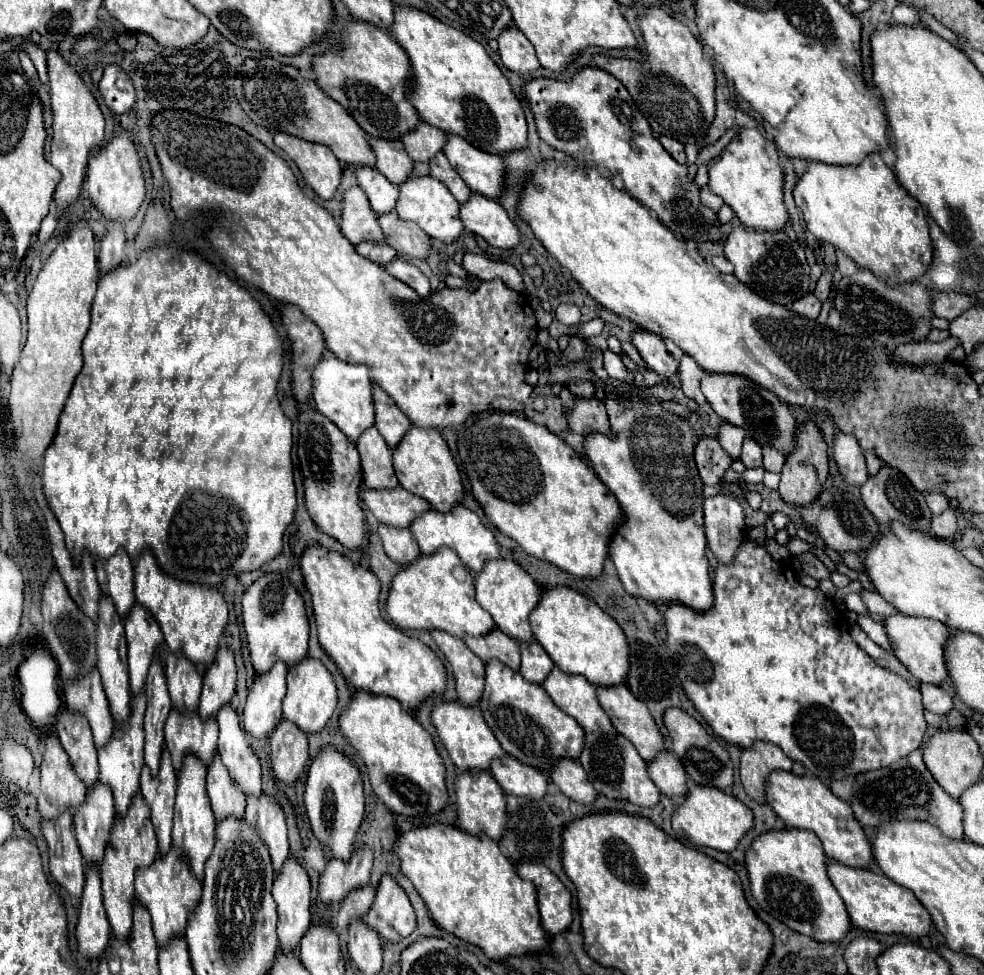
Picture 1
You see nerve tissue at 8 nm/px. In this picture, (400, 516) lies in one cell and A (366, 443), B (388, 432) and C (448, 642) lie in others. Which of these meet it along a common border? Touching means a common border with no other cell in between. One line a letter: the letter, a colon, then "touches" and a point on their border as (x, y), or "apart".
A: touches (379, 487)
B: apart
C: apart

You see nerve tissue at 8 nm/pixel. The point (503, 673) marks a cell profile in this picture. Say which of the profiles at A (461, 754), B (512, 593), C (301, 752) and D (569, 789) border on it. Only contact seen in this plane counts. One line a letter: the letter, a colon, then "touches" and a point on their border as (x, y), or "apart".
A: touches (491, 731)
B: apart
C: apart
D: touches (561, 757)

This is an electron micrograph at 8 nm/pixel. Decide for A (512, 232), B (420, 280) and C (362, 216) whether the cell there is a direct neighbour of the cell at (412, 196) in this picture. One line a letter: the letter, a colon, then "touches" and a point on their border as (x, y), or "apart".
A: touches (460, 219)
B: apart
C: apart

